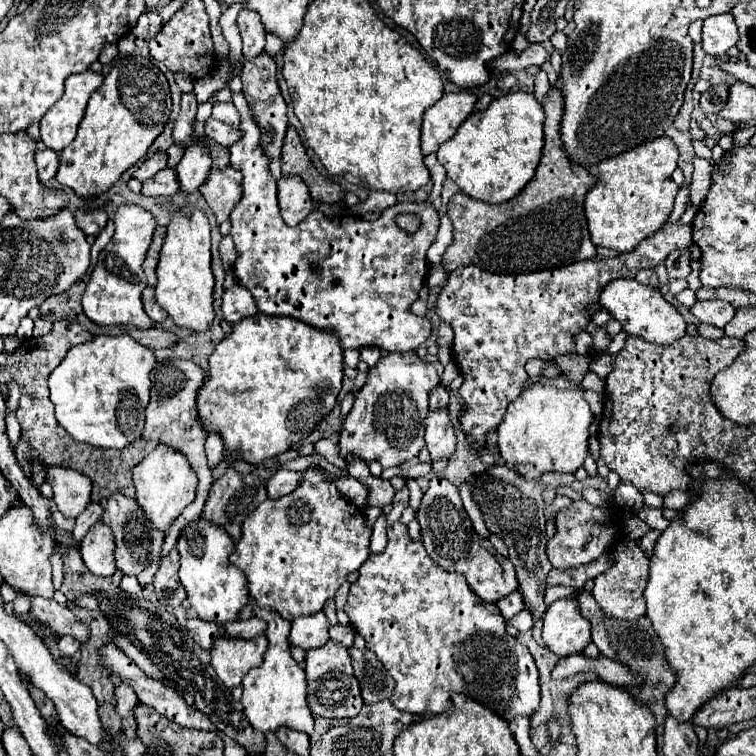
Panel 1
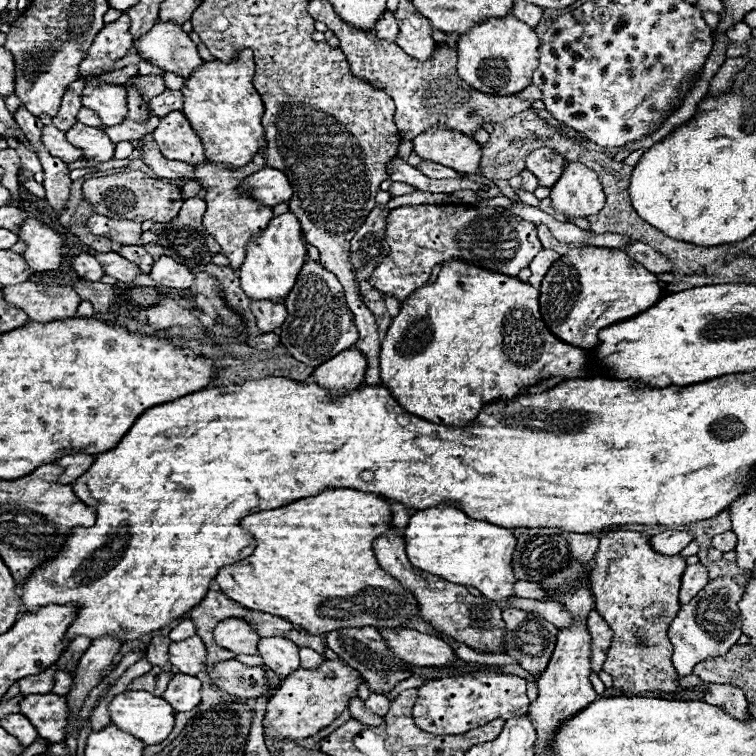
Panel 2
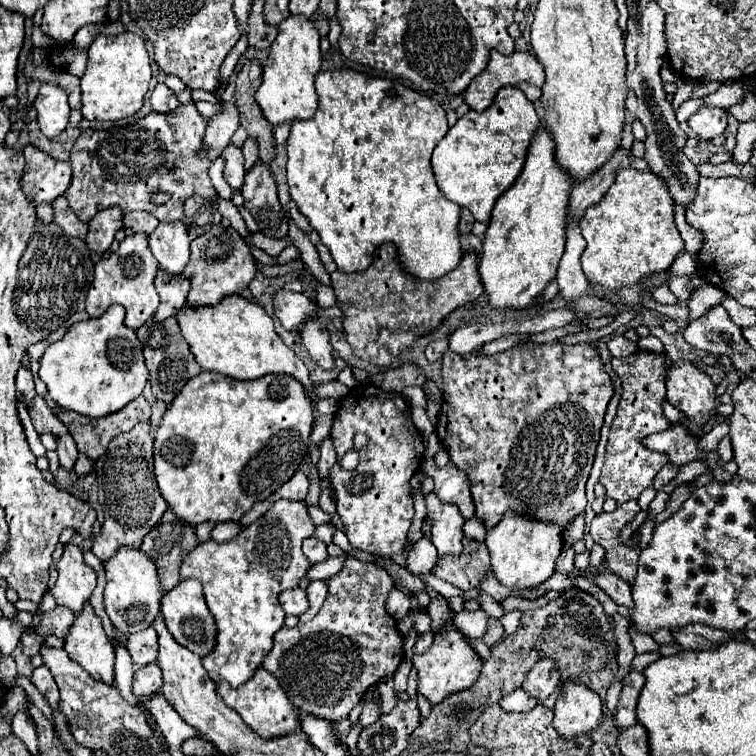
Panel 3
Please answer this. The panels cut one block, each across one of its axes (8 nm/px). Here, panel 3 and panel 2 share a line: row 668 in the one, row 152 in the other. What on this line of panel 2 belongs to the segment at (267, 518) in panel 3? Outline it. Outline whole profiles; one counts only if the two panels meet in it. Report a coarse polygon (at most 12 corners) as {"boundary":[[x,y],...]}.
{"boundary":[[254,56],[204,62],[182,86],[208,162],[262,146]]}

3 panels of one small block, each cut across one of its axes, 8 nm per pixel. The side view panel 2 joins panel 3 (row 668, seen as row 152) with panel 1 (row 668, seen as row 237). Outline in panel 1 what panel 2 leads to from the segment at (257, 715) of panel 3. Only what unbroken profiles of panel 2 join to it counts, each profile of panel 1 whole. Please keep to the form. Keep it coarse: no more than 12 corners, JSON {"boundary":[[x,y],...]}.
{"boundary":[[218,636],[210,664],[232,690],[262,664],[268,640]]}

